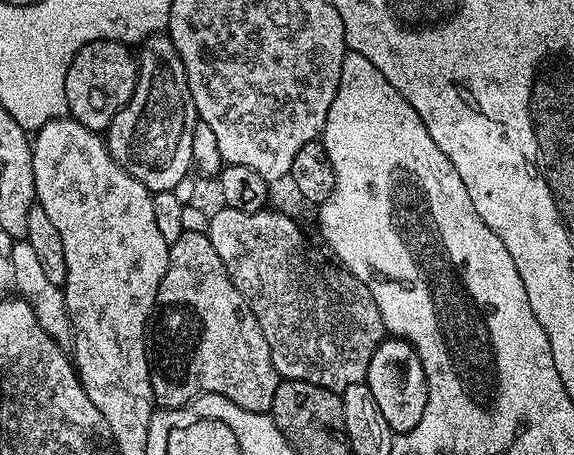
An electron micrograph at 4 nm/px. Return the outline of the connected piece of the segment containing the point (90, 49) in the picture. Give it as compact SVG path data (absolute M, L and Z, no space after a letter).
M98 40L81 46L69 66L69 74L65 74L65 98L70 119L81 122L81 126L94 132L106 133L115 115L133 94L136 71L136 57L126 44Z

